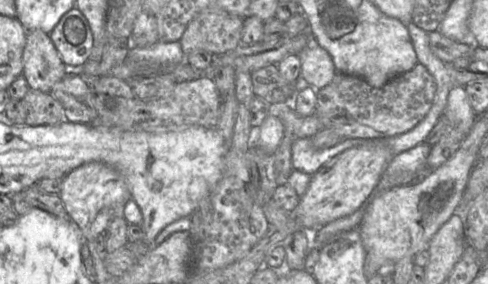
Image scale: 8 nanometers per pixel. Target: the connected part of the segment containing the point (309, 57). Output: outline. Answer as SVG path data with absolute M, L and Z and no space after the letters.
M313 37L298 55L301 62L300 78L314 90L327 86L337 73L328 52Z

